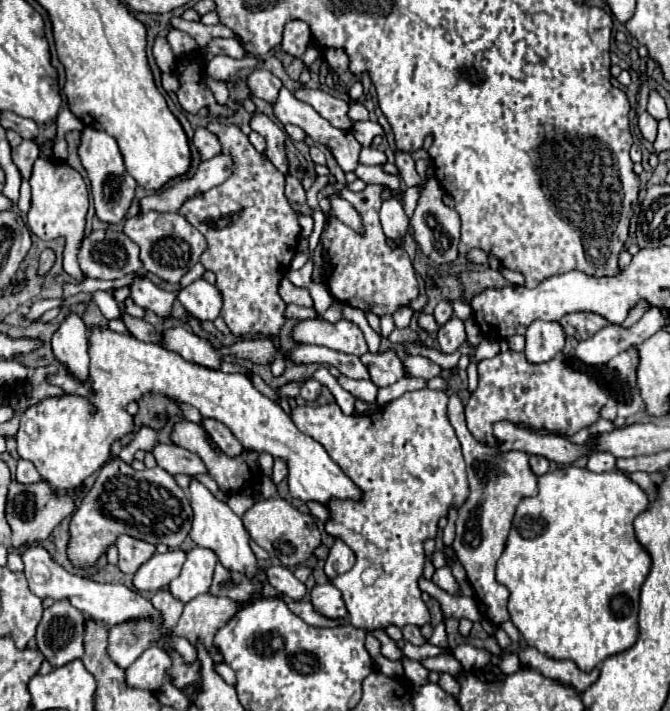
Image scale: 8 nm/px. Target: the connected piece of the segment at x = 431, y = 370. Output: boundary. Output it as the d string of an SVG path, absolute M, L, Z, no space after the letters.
M416 355L416 357L404 357L402 365L404 365L404 371L406 371L408 377L432 379L432 377L436 377L436 375L442 373L440 365L432 363L432 361L426 359L426 357L418 357L418 355Z

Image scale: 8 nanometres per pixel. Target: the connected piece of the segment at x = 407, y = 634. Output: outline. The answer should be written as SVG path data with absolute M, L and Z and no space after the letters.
M404 625L402 627L402 633L404 633L404 639L410 641L410 643L414 643L414 645L426 643L426 639L422 639L422 635L420 635L420 629L414 627L414 625Z

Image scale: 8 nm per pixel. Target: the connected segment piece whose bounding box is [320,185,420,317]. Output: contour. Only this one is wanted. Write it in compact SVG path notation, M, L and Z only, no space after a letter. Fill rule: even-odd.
M366 185L364 191L354 193L350 189L342 189L340 197L344 197L362 217L364 233L358 233L336 219L334 211L326 215L324 231L320 237L322 245L322 283L328 291L344 305L358 307L362 311L372 311L378 317L392 315L396 309L410 305L418 297L418 279L412 267L408 253L400 247L390 247L388 239L382 233L378 211L382 203L382 185Z

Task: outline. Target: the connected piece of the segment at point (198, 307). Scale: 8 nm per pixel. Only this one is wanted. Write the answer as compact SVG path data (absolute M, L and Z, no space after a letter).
M198 279L192 285L180 289L178 301L198 321L214 321L216 317L220 317L222 303L224 303L220 289L204 279Z

